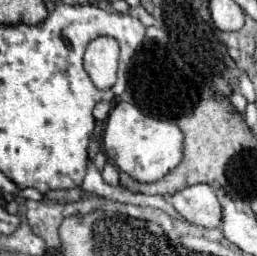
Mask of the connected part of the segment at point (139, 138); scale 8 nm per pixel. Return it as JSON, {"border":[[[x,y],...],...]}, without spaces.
{"border":[[[118,102],[110,112],[104,128],[106,156],[122,172],[138,182],[158,182],[172,172],[184,158],[184,134],[169,120],[160,120],[150,114],[142,114],[140,108],[128,102]]]}

